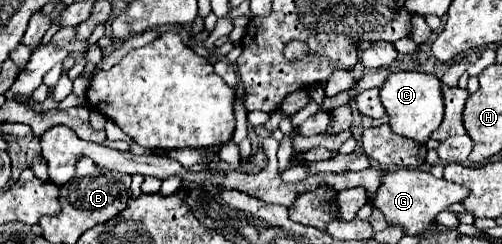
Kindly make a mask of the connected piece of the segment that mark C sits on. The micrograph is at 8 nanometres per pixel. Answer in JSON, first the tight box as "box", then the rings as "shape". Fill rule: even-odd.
{"box":[380,71,444,143],"shape":[[[420,71],[392,73],[380,89],[380,99],[388,115],[392,117],[390,119],[392,131],[402,137],[410,137],[418,143],[426,143],[430,139],[430,133],[444,119],[444,99],[442,99],[440,79],[430,73],[420,73]]]}

